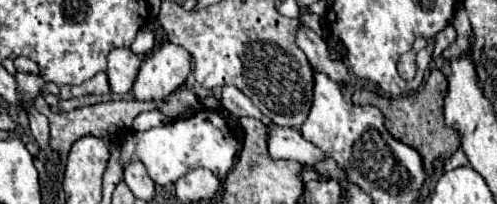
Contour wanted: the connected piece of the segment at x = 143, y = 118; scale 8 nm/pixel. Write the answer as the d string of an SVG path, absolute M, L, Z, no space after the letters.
M144 112L144 114L140 114L140 116L136 116L136 120L134 120L134 124L132 124L132 130L134 132L144 132L144 130L148 130L148 128L154 128L154 126L160 126L160 124L164 124L166 122L166 116L164 114L160 114L160 112Z

